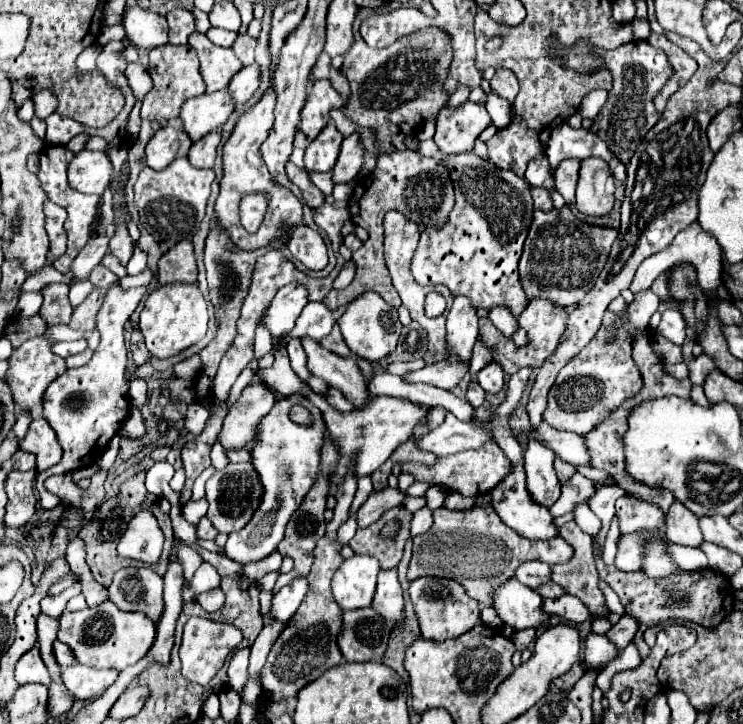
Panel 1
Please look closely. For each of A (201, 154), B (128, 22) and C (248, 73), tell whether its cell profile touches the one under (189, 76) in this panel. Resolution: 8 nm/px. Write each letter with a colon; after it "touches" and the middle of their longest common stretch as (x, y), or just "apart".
A: apart
B: touches (157, 47)
C: apart

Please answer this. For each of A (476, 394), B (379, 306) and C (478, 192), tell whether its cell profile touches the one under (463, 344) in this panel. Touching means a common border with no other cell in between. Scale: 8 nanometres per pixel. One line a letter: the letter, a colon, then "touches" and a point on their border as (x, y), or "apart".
A: apart
B: apart
C: touches (469, 299)

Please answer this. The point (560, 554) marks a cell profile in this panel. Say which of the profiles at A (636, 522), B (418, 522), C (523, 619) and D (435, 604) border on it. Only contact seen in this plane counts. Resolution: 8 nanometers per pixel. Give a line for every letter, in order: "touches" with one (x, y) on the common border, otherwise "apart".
A: apart
B: touches (429, 528)
C: touches (496, 587)
D: touches (453, 581)

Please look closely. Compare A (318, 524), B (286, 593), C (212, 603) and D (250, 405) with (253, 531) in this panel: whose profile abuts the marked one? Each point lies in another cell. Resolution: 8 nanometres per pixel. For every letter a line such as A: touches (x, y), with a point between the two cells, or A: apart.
A: touches (306, 493)
B: apart
C: apart
D: touches (259, 422)

